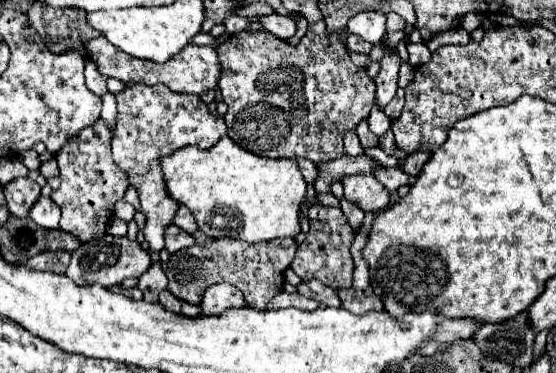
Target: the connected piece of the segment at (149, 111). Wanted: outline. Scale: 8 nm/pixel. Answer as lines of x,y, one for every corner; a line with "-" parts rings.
127,85
127,89
115,97
117,129
111,141
113,161
129,175
129,185
139,193
141,211
145,215
143,235
149,243
149,251
161,251
165,245
165,229
173,223
177,209
181,207
181,203
177,203
167,191
161,157
187,145
209,149
227,133
227,125
219,113
209,113
209,107
199,95
173,93
165,85

